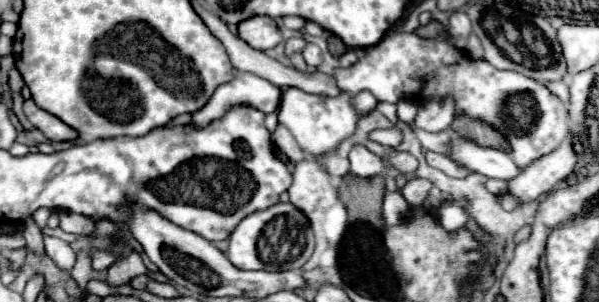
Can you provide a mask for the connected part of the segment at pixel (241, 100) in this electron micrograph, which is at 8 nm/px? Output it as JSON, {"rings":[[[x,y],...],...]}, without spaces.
{"rings":[[[239,73],[233,81],[223,83],[213,93],[211,101],[193,113],[193,127],[205,127],[209,121],[223,117],[233,105],[253,105],[263,113],[277,111],[281,103],[281,89],[271,81],[253,75],[253,73]]]}

